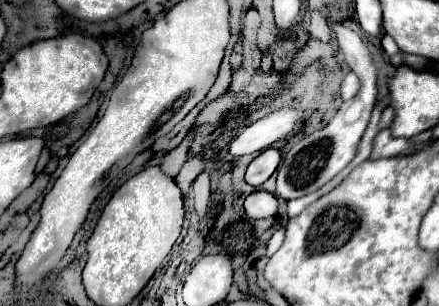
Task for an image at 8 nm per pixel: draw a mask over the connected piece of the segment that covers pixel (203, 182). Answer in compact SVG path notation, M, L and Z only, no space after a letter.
M202 171L192 184L194 207L199 217L204 217L208 213L210 202L210 175L207 171Z

